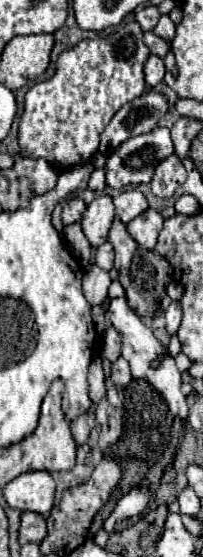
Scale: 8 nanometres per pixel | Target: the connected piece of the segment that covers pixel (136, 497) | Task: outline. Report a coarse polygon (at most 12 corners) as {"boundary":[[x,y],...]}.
{"boundary":[[132,488],[118,500],[104,522],[112,534],[118,520],[142,514],[150,500],[150,490]]}

